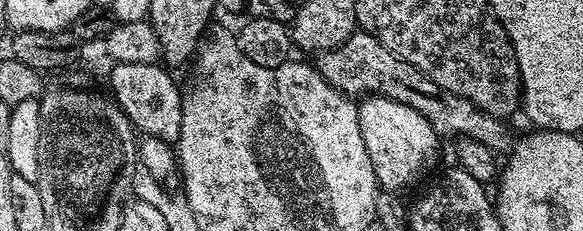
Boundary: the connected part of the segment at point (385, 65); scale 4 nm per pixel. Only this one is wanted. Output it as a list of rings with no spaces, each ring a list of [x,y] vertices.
[[[358,31],[351,34],[339,47],[320,54],[316,58],[315,67],[323,75],[323,79],[327,79],[327,83],[331,83],[331,87],[335,87],[340,93],[377,94],[413,107],[426,117],[427,122],[442,138],[470,137],[494,151],[510,148],[509,129],[502,118],[492,117],[490,113],[484,113],[467,99],[443,91],[439,83],[423,75],[423,71],[419,71],[411,63],[387,51],[387,47],[383,47],[383,43],[379,43],[379,39],[375,39],[370,33]]]

